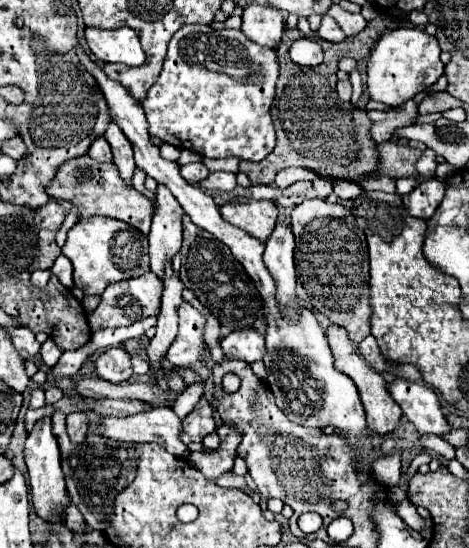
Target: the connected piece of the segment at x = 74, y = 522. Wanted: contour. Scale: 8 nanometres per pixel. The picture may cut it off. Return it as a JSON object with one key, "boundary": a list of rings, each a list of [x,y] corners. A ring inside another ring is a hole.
{"boundary":[[[69,500],[69,506],[67,506],[67,510],[65,510],[65,526],[67,526],[69,530],[75,530],[75,528],[79,530],[81,524],[83,524],[83,516],[81,516],[79,508]]]}

